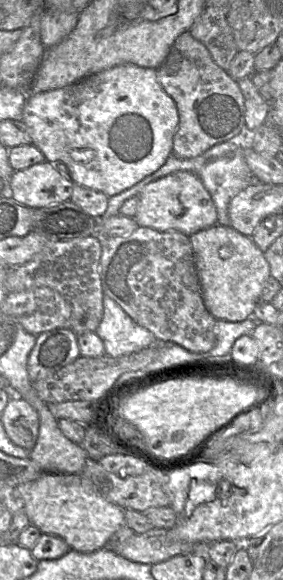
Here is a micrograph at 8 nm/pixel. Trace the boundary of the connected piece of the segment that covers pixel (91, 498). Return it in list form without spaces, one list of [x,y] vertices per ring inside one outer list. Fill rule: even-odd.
[[[43,472],[37,479],[16,488],[24,500],[24,511],[31,525],[35,525],[44,534],[62,538],[71,550],[81,553],[100,550],[126,525],[124,509],[106,500],[90,480],[81,474]]]

